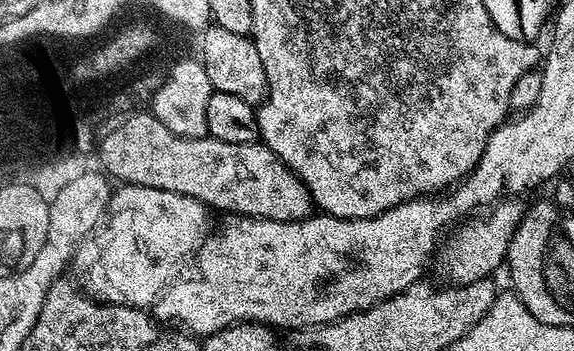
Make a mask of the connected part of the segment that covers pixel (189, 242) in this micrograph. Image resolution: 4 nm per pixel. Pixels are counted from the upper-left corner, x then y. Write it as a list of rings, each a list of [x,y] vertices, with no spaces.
[[[126,184],[119,188],[117,193],[115,190],[111,194],[106,220],[76,248],[76,256],[70,265],[76,268],[75,280],[89,297],[106,305],[127,305],[139,311],[143,305],[151,306],[155,302],[168,288],[174,277],[172,272],[183,263],[184,257],[191,258],[199,250],[200,242],[209,236],[210,210],[198,199],[178,195],[174,191]]]

